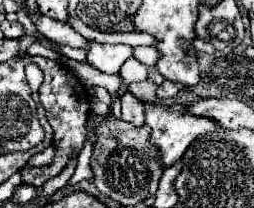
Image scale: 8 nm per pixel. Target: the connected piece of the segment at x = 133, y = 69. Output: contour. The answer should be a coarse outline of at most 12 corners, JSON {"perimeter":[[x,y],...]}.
{"perimeter":[[128,58],[122,68],[122,86],[146,80],[146,66],[136,58]]}

